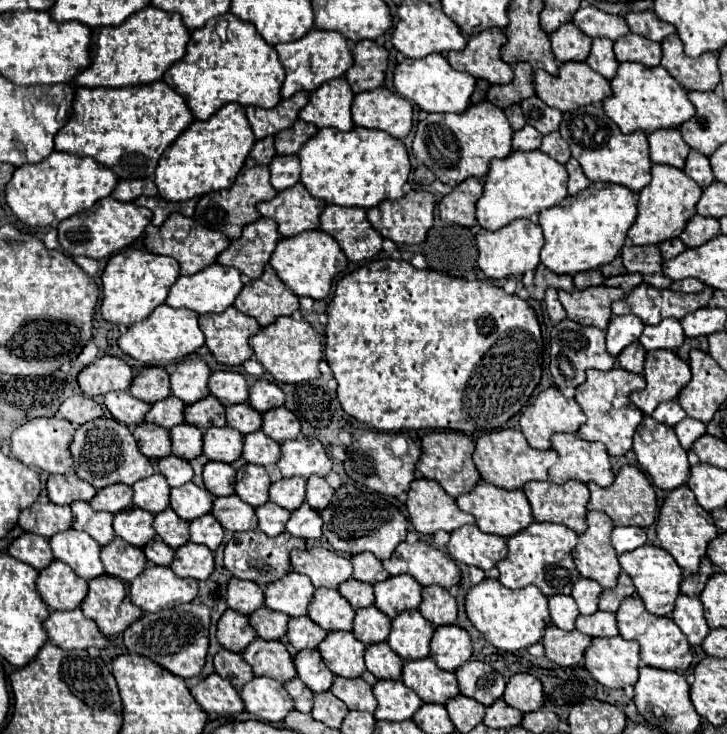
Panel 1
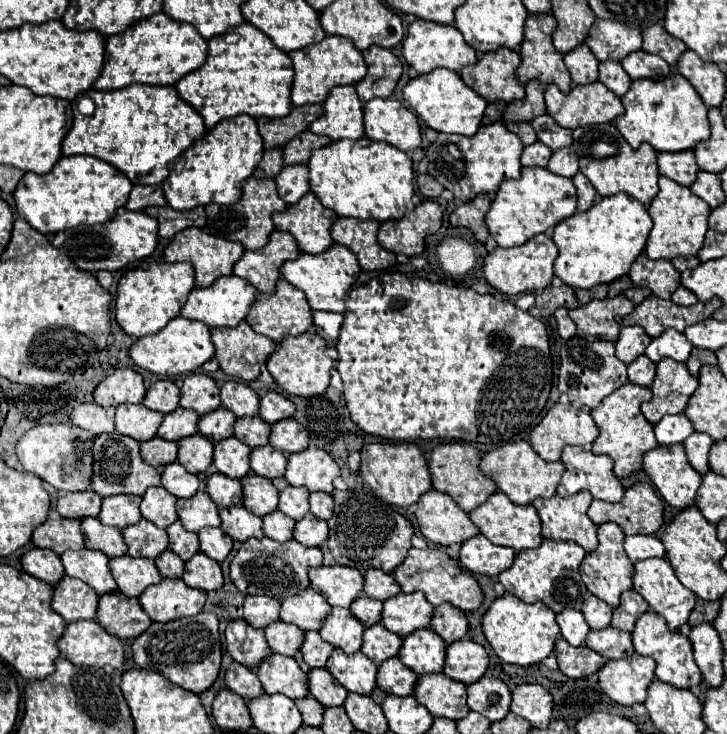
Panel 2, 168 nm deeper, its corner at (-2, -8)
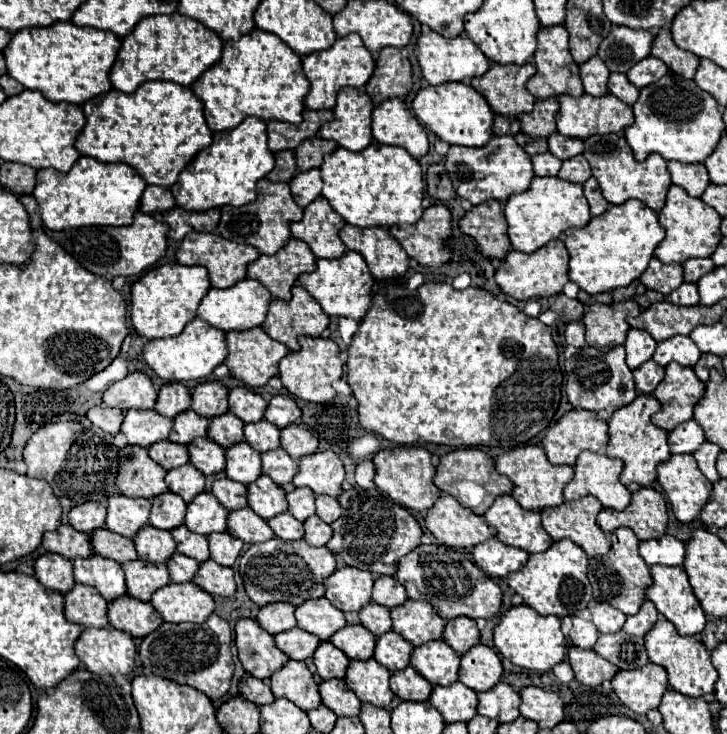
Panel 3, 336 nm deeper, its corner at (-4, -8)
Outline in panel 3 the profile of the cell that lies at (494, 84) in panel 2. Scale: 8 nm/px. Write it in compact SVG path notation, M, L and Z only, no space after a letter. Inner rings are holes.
M492 64L486 76L474 78L470 84L500 116L518 118L524 112L532 112L536 98L528 92L526 82L534 76L534 64L526 66L500 66Z

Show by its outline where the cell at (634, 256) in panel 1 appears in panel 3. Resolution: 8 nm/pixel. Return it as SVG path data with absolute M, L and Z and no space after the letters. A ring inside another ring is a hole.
M652 258L648 270L640 276L640 280L646 288L656 290L666 296L684 282L682 264L662 264L658 258Z

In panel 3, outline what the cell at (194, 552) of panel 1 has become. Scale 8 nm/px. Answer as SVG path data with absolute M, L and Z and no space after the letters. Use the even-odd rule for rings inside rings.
M206 560L200 564L194 584L198 584L202 590L206 590L212 596L230 598L236 592L234 570L228 566L220 566L214 560Z

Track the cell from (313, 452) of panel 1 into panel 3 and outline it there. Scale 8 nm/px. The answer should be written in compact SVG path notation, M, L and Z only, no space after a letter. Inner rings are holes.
M332 450L316 452L300 458L300 472L294 478L294 486L308 486L316 494L340 496L344 480L344 464Z

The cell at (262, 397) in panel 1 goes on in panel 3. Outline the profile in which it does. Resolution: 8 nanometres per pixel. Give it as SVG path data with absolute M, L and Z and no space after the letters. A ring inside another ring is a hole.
M278 394L270 400L270 404L266 408L266 420L280 426L280 428L284 428L292 422L298 422L300 416L302 416L302 412L300 412L296 400L290 398L290 396L280 396Z

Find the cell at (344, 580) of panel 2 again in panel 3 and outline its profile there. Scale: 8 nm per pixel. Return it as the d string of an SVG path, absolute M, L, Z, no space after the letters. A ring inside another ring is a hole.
M340 568L324 580L326 598L342 612L360 612L372 596L372 574L358 568Z

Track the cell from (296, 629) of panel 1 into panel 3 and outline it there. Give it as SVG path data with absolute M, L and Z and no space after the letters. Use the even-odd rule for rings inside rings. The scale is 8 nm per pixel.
M322 642L314 654L314 664L322 680L330 680L330 678L342 680L346 676L346 668L350 660L334 644Z

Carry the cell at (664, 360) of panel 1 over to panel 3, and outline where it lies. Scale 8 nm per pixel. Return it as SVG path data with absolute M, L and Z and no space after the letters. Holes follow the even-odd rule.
M670 362L654 396L660 400L662 410L652 416L652 422L658 428L672 432L678 424L692 418L694 406L704 396L704 382L700 382L692 368Z

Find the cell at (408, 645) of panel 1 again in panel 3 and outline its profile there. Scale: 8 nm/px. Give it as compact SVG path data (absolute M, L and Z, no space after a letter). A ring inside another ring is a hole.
M432 640L414 648L412 666L428 682L448 686L458 680L460 656L444 640Z

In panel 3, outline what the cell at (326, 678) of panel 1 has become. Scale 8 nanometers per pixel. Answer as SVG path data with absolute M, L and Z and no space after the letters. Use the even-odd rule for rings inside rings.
M324 680L320 682L320 696L324 706L328 706L336 716L358 716L360 700L342 680Z

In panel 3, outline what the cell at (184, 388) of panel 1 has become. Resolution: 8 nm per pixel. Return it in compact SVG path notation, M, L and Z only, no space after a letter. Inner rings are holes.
M200 382L192 390L192 410L204 418L228 412L228 388L222 382Z

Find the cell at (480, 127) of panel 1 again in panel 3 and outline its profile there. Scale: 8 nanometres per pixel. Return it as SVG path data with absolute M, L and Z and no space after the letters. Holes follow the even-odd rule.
M494 136L482 148L452 146L444 160L444 166L458 196L470 200L474 206L486 200L506 202L512 194L526 192L530 188L530 180L534 178L530 156L516 144L512 136Z

